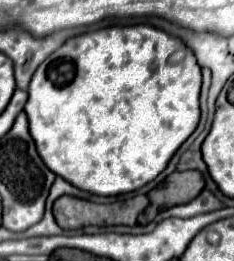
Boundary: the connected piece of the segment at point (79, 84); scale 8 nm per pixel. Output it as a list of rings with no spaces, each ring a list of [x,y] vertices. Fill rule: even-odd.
[[[110,26],[110,28],[102,28],[102,30],[94,30],[76,38],[70,38],[68,42],[64,42],[64,46],[60,46],[60,50],[52,52],[36,70],[36,74],[32,76],[30,88],[28,88],[28,102],[24,112],[28,114],[28,122],[30,122],[30,134],[36,142],[38,154],[44,160],[44,164],[58,176],[62,176],[64,180],[72,182],[76,188],[92,192],[92,194],[100,194],[100,196],[116,196],[116,194],[126,194],[132,190],[142,188],[144,184],[152,182],[170,162],[170,158],[174,156],[174,152],[186,142],[186,138],[196,130],[198,122],[200,122],[200,86],[202,86],[202,76],[200,76],[200,66],[196,64],[194,54],[174,36],[168,36],[162,30],[156,30],[152,26]],[[182,50],[184,56],[178,62],[170,62],[170,56],[174,52]]]

